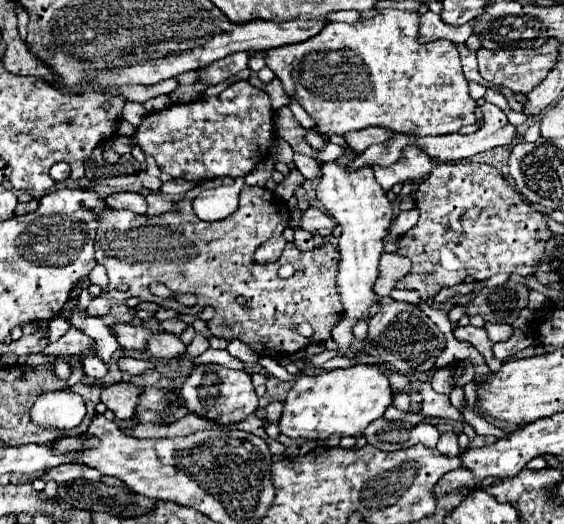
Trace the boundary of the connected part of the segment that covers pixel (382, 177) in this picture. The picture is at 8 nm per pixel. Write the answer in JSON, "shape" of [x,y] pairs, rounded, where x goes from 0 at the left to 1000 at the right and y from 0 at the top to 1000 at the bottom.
{"shape":[[[716,282],[716,298],[702,305],[702,313],[688,321],[663,321],[667,344],[681,363],[695,363],[699,351],[720,347],[723,340],[745,344],[766,328],[766,302],[755,290],[741,290],[741,282]]]}

